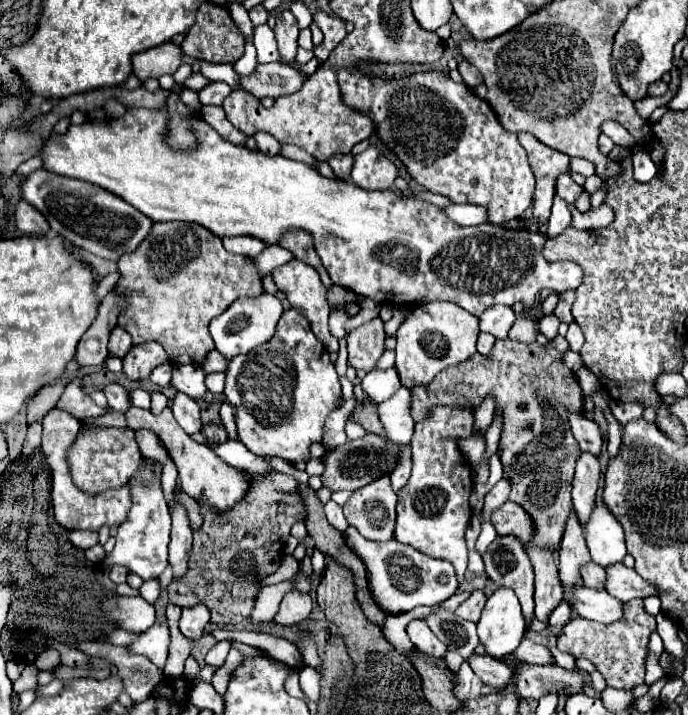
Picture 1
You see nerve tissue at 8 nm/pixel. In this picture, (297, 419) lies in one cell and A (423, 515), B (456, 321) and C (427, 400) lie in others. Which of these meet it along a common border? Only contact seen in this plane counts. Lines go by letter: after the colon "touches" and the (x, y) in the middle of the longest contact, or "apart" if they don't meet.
A: apart
B: apart
C: apart

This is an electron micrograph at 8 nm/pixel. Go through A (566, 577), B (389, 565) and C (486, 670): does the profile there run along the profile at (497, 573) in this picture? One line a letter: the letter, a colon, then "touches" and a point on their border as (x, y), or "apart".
A: apart
B: apart
C: apart

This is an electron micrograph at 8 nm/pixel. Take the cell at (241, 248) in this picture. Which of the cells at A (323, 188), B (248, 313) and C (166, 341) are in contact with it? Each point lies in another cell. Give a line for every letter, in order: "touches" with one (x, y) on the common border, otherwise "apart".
A: touches (250, 235)
B: apart
C: touches (235, 253)

